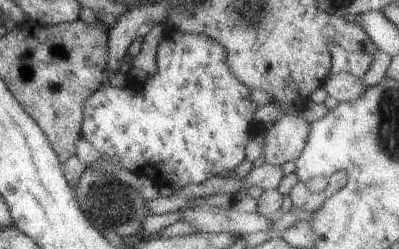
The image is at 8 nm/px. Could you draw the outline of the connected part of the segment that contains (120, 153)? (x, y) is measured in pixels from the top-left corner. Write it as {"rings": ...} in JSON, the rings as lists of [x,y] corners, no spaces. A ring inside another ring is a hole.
{"rings":[[[189,32],[167,34],[159,40],[155,72],[151,72],[150,77],[142,83],[129,80],[120,88],[111,87],[104,81],[87,96],[80,134],[97,152],[97,157],[113,160],[119,167],[145,176],[157,186],[195,185],[209,177],[222,177],[245,159],[245,144],[257,108],[248,99],[250,92],[233,76],[227,63],[227,52],[218,41]]]}

